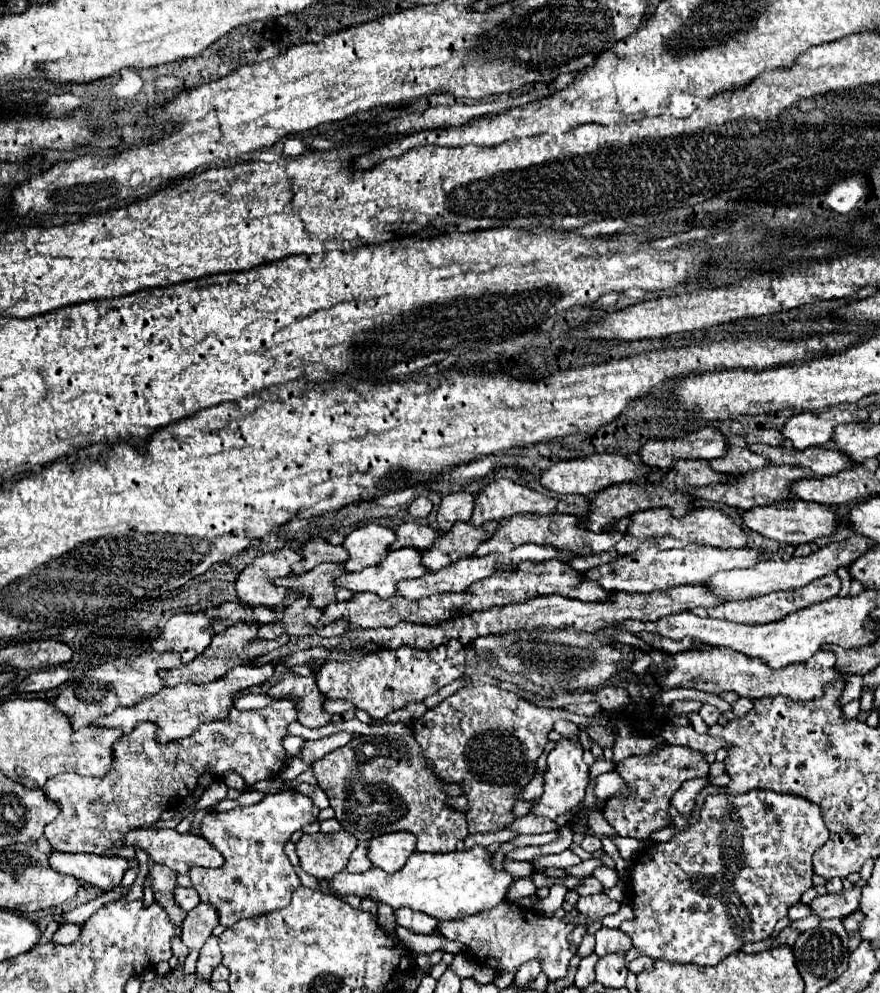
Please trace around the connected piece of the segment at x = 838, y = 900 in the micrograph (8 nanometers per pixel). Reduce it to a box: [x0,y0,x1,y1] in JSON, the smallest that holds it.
[809,887,859,919]

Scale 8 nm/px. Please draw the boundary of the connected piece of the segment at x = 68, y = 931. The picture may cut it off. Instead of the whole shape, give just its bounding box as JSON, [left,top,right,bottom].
[51,924,82,945]

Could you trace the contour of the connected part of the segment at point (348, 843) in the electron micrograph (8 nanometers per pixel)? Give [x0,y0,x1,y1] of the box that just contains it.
[295,831,357,879]

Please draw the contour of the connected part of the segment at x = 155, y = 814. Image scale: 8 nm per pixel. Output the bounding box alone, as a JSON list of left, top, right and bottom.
[45,699,297,855]

